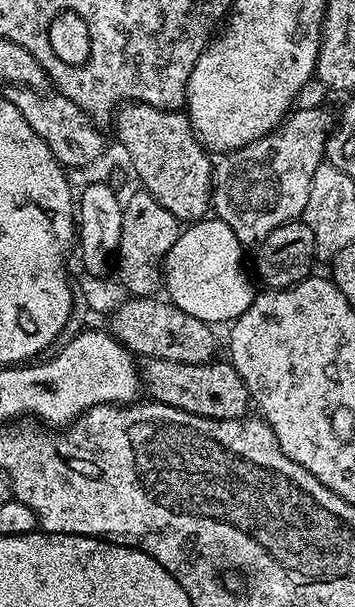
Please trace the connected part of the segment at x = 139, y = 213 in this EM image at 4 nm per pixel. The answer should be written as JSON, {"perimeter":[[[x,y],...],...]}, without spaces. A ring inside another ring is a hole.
{"perimeter":[[[137,190],[129,200],[127,197],[123,206],[122,238],[114,257],[114,268],[120,271],[119,283],[123,284],[125,293],[133,297],[155,297],[162,288],[162,265],[167,252],[181,234],[181,221],[176,220],[166,206],[159,204],[149,192],[143,190]]]}

